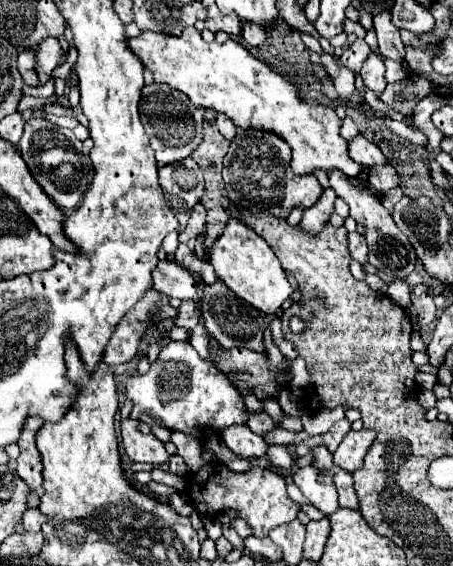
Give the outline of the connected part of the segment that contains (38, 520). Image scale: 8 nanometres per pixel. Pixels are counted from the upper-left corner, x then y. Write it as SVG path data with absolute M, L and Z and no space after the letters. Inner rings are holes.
M26 509L22 523L24 523L24 531L40 531L42 523L46 521L46 515L40 509Z

